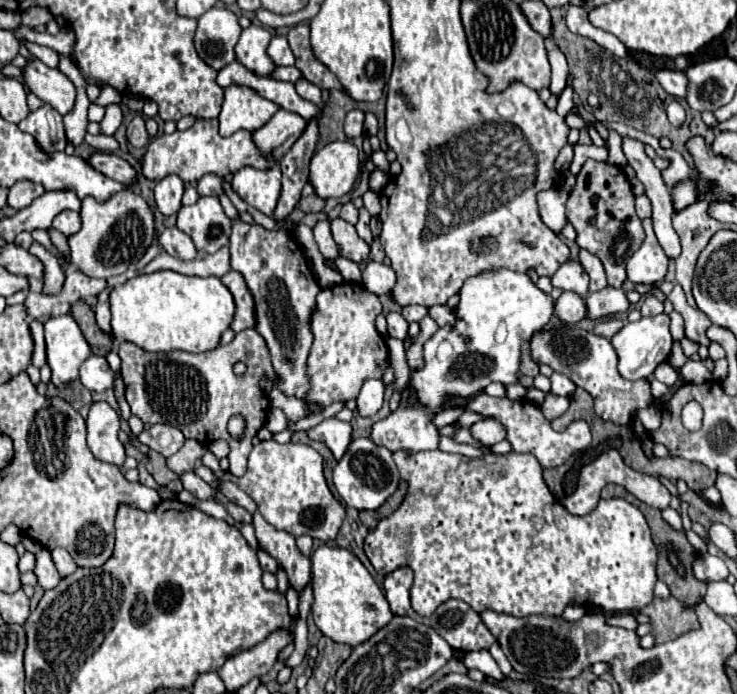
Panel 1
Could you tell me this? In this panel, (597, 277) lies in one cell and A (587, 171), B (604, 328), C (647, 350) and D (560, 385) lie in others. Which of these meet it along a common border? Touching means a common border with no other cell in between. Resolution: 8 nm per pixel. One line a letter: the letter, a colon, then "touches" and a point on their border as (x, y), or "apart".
A: touches (600, 262)
B: apart
C: apart
D: apart

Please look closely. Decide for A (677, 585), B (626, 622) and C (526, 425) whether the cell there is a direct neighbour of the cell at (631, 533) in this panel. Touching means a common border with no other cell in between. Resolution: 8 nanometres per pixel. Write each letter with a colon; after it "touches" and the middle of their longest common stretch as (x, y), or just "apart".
A: touches (646, 522)
B: touches (621, 613)
C: touches (530, 454)

